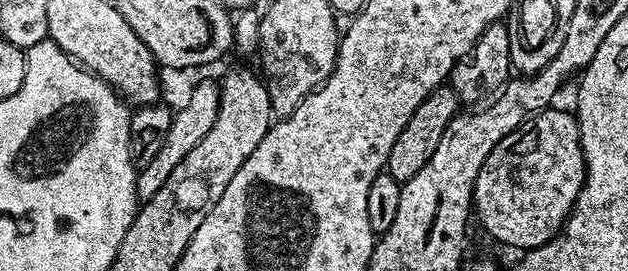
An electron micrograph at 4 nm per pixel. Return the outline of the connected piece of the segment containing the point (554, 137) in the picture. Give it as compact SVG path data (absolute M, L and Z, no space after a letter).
M555 109L538 110L516 130L509 132L509 136L505 136L505 140L501 140L493 152L489 152L475 181L474 217L479 217L479 222L487 229L489 237L496 238L507 246L516 246L519 252L536 250L563 229L587 175L583 150L579 147L578 117L570 109Z

